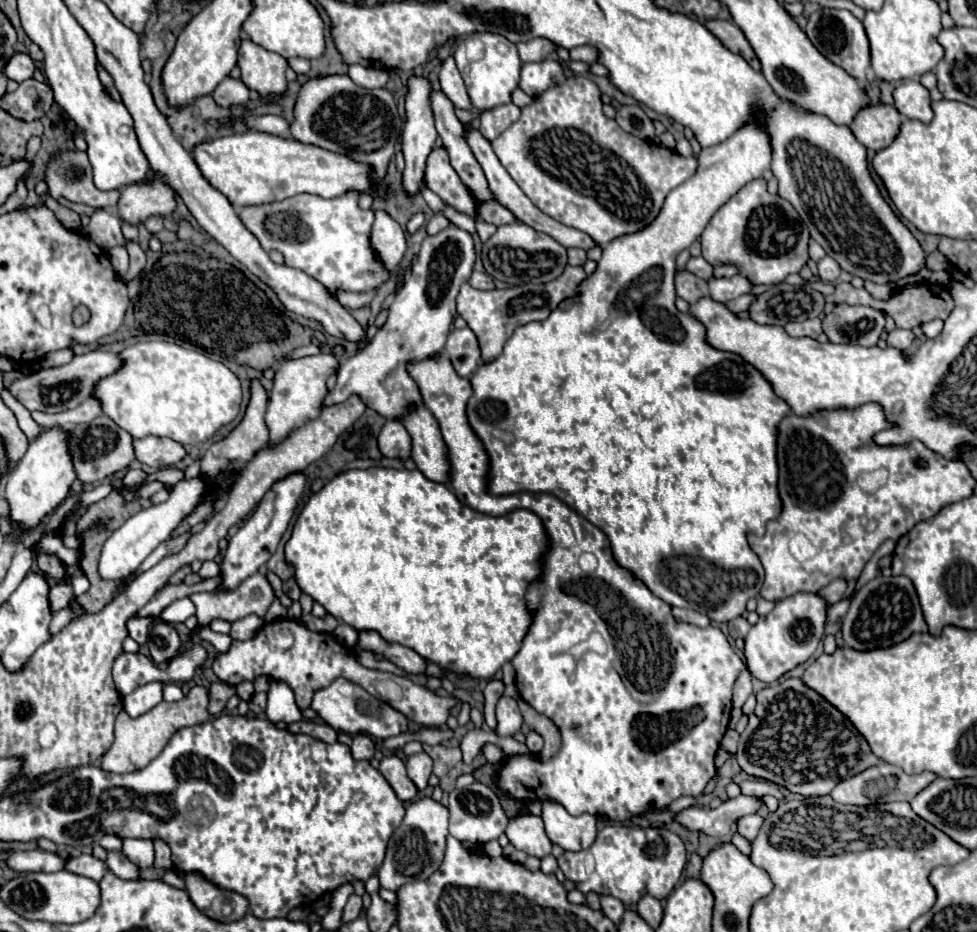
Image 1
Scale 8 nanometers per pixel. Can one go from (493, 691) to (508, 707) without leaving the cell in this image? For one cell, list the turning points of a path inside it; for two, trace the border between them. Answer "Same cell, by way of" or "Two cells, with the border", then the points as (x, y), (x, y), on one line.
Two cells, with the border (493, 729), (496, 729), (497, 724), (495, 717), (495, 709), (497, 703), (500, 701), (500, 698), (503, 695)

